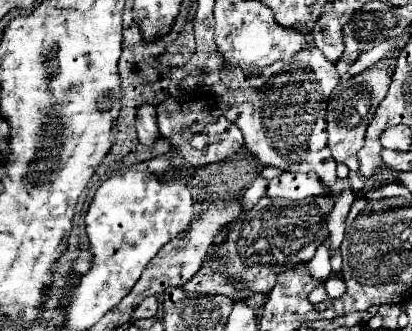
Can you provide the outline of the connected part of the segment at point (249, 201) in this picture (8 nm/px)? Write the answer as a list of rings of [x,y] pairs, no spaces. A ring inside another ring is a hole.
[[[256,179],[256,181],[244,191],[244,195],[240,197],[242,211],[248,211],[248,209],[252,209],[252,207],[258,203],[258,199],[266,193],[266,185],[268,185],[266,179]]]

